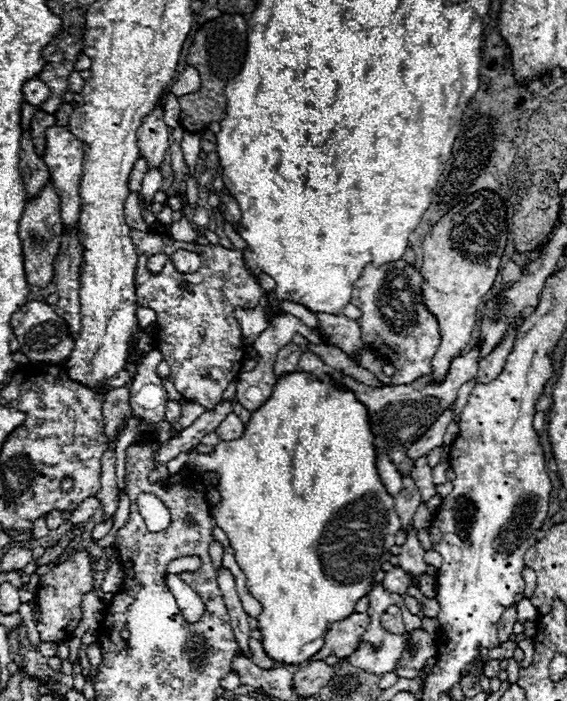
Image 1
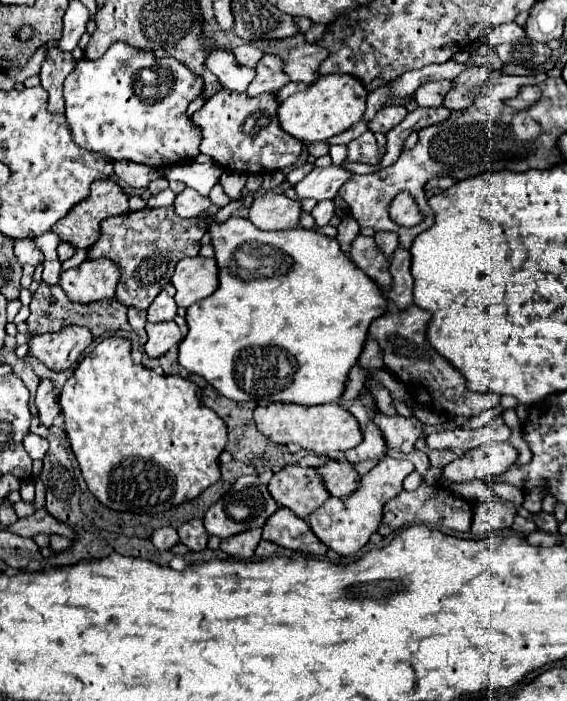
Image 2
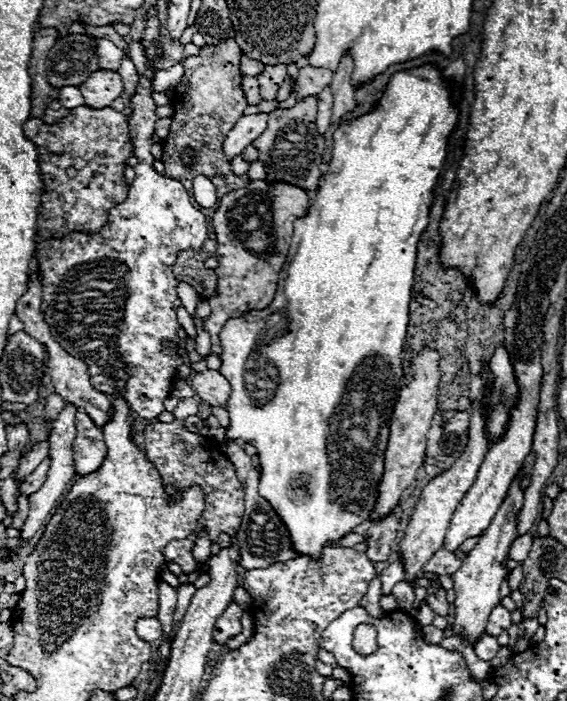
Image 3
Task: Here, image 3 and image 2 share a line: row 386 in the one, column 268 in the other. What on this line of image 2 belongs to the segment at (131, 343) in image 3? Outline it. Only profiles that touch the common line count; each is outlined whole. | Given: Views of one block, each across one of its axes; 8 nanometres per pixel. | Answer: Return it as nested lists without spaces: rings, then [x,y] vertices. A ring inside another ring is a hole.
[[[230,90],[216,92],[192,116],[194,124],[202,128],[200,152],[208,154],[222,168],[242,174],[264,174],[292,166],[302,152],[302,142],[292,138],[278,126],[276,108],[278,100],[272,94],[260,94],[250,98],[244,92],[242,94],[234,94]]]

